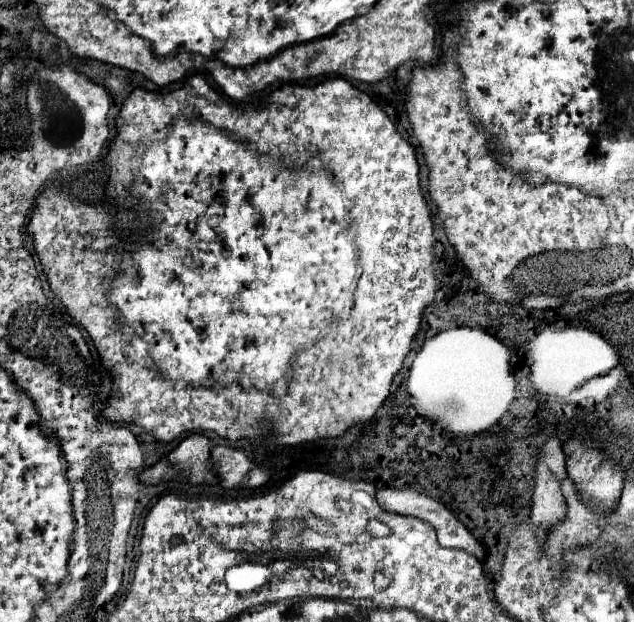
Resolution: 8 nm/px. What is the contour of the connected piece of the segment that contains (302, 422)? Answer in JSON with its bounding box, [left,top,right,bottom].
[29,73,435,449]

